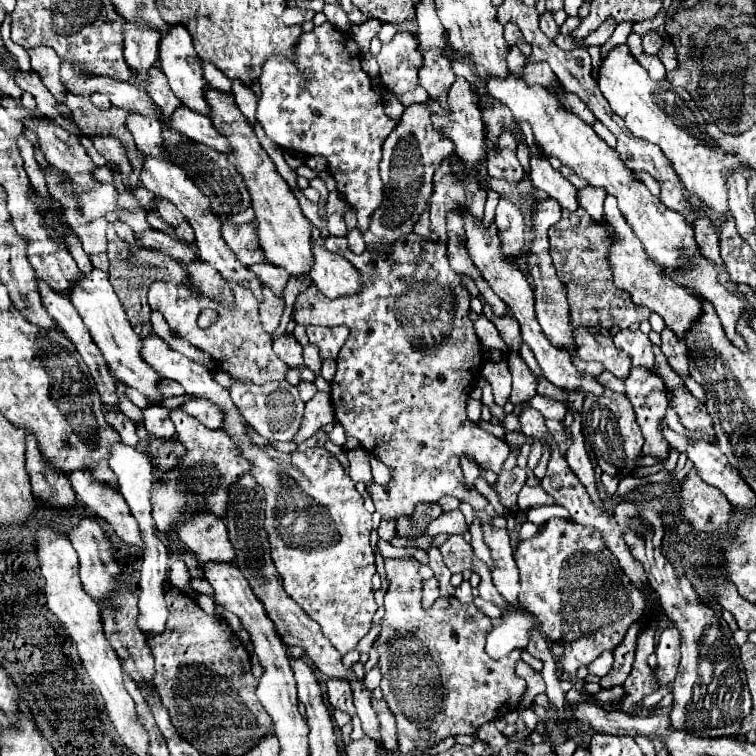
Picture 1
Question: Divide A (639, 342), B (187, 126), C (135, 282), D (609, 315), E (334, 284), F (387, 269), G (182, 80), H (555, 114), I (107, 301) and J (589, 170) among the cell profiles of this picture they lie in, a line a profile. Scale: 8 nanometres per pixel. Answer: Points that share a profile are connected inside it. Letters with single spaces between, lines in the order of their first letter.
A
B
C
D
E
F
G
H J
I

